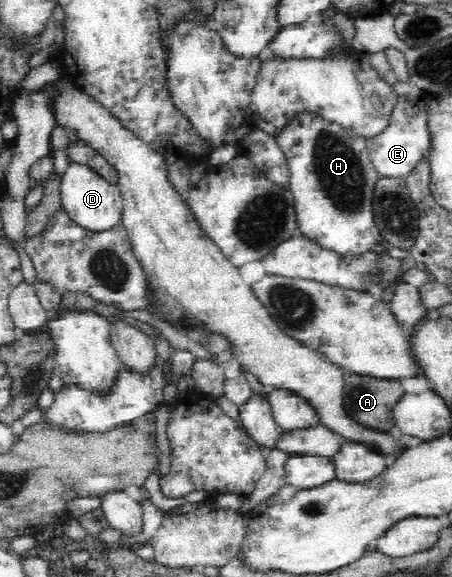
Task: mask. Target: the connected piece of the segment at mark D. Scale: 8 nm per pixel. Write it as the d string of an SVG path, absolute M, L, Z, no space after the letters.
M67 160L65 172L60 182L62 206L69 216L85 228L105 230L122 220L123 194L118 185L113 185L102 174L93 170L88 164Z

